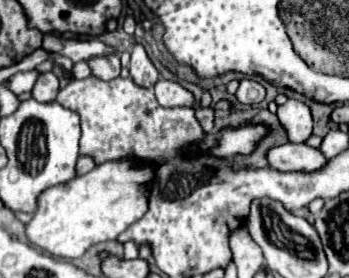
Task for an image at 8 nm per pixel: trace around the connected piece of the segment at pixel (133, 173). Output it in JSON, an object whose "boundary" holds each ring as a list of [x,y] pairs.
{"boundary":[[[118,160],[118,162],[104,162],[80,178],[72,178],[64,184],[50,186],[38,196],[36,212],[32,214],[32,220],[26,224],[26,238],[30,244],[56,258],[68,258],[68,260],[80,258],[90,246],[114,240],[130,224],[140,220],[140,216],[148,208],[148,180],[152,180],[152,166],[136,168],[132,160]]]}

